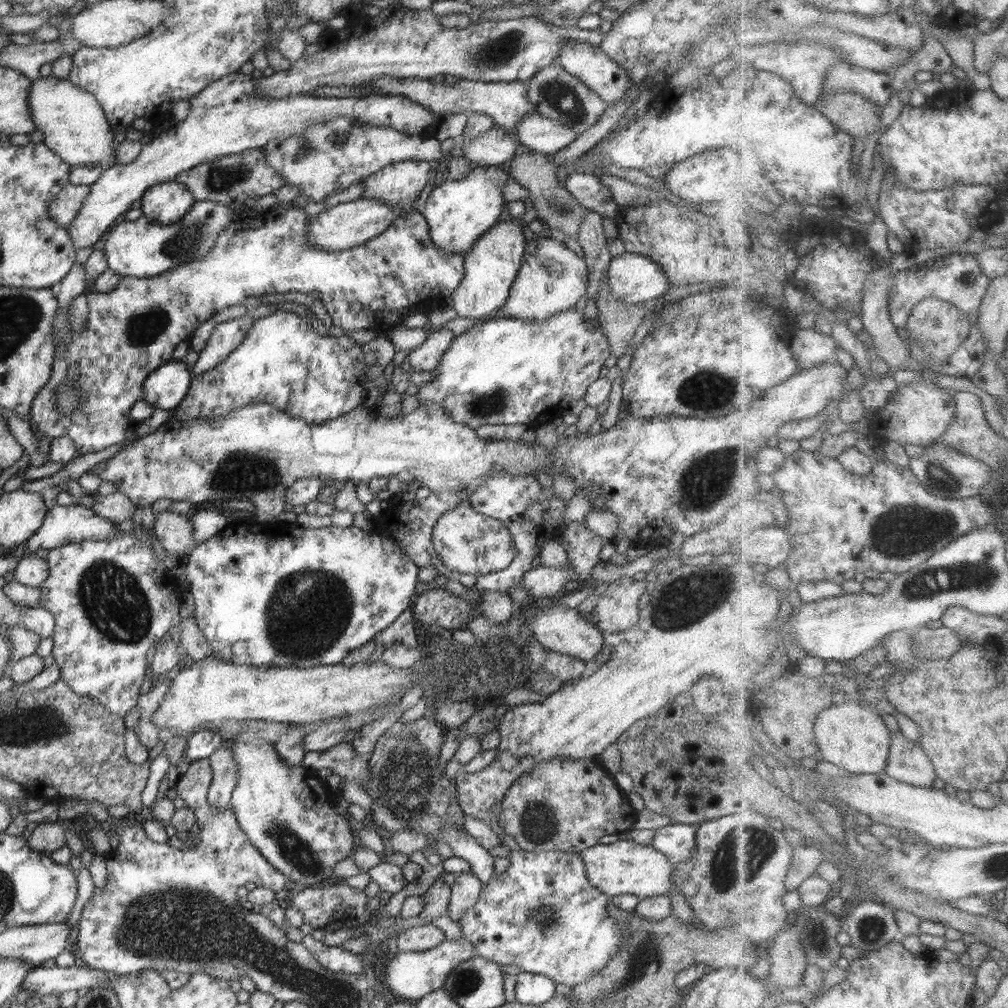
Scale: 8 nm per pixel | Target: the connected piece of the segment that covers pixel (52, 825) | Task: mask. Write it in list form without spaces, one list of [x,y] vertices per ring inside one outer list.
[[[57,817],[41,822],[33,826],[27,842],[35,851],[50,855],[66,845],[65,827]]]

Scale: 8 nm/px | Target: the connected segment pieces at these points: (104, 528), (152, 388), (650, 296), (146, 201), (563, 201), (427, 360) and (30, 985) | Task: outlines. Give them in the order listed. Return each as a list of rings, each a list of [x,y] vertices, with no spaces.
[[[74,503],[69,506],[60,506],[57,504],[48,509],[42,526],[25,543],[34,554],[38,548],[47,548],[50,550],[65,544],[80,544],[80,542],[86,540],[108,540],[116,532],[121,532],[118,529],[118,523],[116,521],[110,521],[97,515],[92,509],[84,505]]]
[[[170,360],[143,380],[144,399],[154,408],[172,410],[184,400],[192,382],[191,368],[183,360]]]
[[[630,253],[612,257],[606,283],[610,294],[627,304],[648,304],[671,286],[660,265],[644,255]]]
[[[178,182],[152,186],[141,199],[143,215],[160,225],[170,225],[181,220],[195,204],[193,195]]]
[[[537,150],[528,152],[520,152],[518,156],[512,158],[508,162],[506,170],[509,176],[518,181],[518,183],[526,188],[529,193],[530,201],[533,203],[537,218],[548,224],[550,229],[557,229],[564,232],[568,239],[576,240],[579,236],[579,227],[583,222],[588,211],[584,206],[581,206],[565,186],[562,186],[556,176],[558,167],[553,162],[550,155],[539,153]]]
[[[446,328],[434,330],[418,348],[410,351],[408,362],[411,364],[410,373],[432,372],[440,364],[440,358],[450,348],[454,334]]]
[[[43,965],[32,968],[26,980],[22,982],[21,989],[38,991],[40,995],[51,996],[54,993],[77,991],[80,988],[96,988],[102,986],[108,980],[116,980],[119,974],[100,969],[78,968],[72,966],[64,968],[58,965],[46,968]]]

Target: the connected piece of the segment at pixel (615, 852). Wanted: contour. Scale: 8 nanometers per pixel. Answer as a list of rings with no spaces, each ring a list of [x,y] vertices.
[[[619,839],[611,844],[597,844],[580,851],[585,875],[594,887],[610,896],[633,894],[640,899],[653,896],[669,896],[674,892],[672,874],[674,863],[651,844],[641,845]]]

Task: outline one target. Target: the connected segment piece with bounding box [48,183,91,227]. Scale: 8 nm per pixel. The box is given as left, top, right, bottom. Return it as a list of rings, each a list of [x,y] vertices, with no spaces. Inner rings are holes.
[[[68,184],[49,205],[50,219],[59,226],[68,227],[78,216],[83,201],[90,195],[91,186]]]

